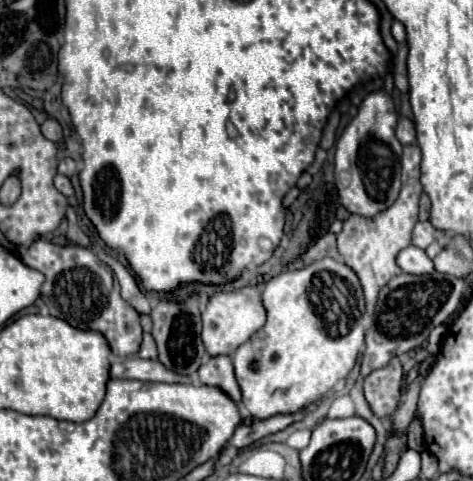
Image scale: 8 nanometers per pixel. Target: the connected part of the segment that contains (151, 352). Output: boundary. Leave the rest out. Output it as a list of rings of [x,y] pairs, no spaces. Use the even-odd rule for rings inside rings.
[[[144,333],[138,355],[140,355],[142,359],[156,359],[156,357],[158,357],[158,353],[156,353],[156,343],[154,343],[154,337],[152,337],[150,333]]]

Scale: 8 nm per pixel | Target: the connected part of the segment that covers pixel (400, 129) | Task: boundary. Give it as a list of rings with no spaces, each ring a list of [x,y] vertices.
[[[400,117],[398,119],[398,127],[396,127],[396,137],[402,145],[408,145],[408,143],[414,143],[416,139],[416,133],[414,133],[414,121],[408,119],[408,117]]]

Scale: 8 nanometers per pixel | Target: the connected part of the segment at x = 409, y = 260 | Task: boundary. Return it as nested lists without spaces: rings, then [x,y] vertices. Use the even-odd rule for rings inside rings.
[[[414,245],[402,249],[396,257],[396,263],[404,273],[412,273],[412,275],[426,275],[434,271],[434,265],[426,257],[426,253]]]

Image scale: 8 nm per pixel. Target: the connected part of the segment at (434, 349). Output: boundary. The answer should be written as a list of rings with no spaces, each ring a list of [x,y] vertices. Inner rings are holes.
[[[438,325],[438,327],[434,327],[434,331],[430,333],[430,337],[428,337],[428,347],[426,347],[426,349],[428,349],[432,355],[436,355],[436,353],[440,351],[440,343],[442,343],[444,331],[446,331],[446,327],[444,327],[444,325]]]

